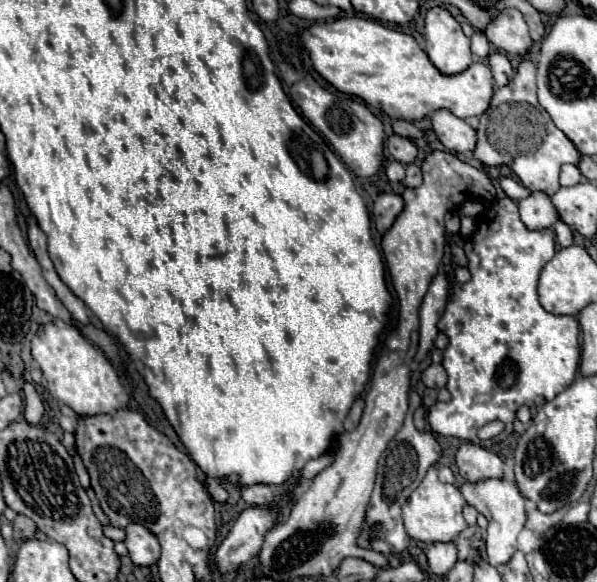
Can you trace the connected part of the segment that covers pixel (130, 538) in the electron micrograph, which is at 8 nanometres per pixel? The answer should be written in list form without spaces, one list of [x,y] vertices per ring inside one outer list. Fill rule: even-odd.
[[[130,523],[130,527],[126,527],[124,531],[126,531],[124,543],[130,551],[130,559],[136,565],[152,565],[154,561],[158,561],[160,543],[150,529],[142,527],[140,523]]]

